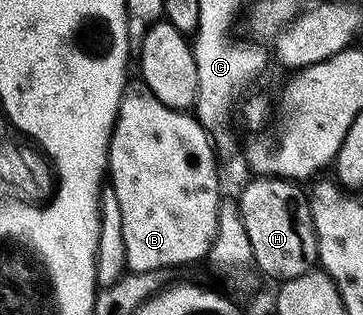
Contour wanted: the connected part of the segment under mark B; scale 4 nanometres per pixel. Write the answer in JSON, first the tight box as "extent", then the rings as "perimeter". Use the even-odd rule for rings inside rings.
{"extent":[107,79,222,273],"perimeter":[[[139,79],[131,80],[125,86],[123,99],[120,101],[119,115],[116,119],[115,127],[112,131],[112,137],[109,141],[109,163],[107,172],[111,174],[110,188],[114,195],[118,197],[118,204],[122,215],[122,239],[125,241],[125,261],[127,268],[134,273],[145,273],[155,269],[171,270],[172,265],[192,265],[195,261],[203,262],[211,251],[211,245],[215,241],[216,228],[218,227],[218,215],[222,211],[222,194],[218,187],[220,171],[216,160],[216,150],[211,143],[211,138],[200,122],[196,120],[193,114],[183,110],[176,110],[166,107],[158,99],[143,81]]]}

